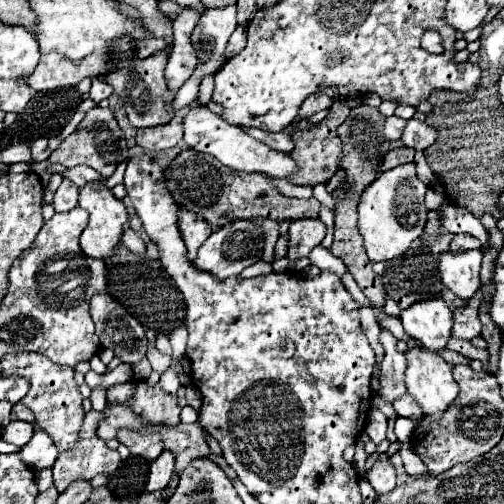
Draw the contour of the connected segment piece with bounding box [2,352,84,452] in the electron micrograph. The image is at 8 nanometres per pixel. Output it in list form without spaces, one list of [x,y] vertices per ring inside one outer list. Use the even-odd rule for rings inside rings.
[[[38,352],[6,354],[2,358],[2,376],[22,376],[30,382],[30,390],[20,402],[24,402],[32,410],[34,424],[54,440],[58,450],[64,452],[76,446],[84,420],[84,408],[82,394],[74,382],[74,370],[70,366],[54,364],[50,358]]]

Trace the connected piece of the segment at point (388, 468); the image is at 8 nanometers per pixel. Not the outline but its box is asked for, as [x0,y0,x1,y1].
[366,460,396,494]

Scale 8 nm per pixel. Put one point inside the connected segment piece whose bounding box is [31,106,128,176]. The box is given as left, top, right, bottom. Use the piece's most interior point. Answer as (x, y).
(97, 142)

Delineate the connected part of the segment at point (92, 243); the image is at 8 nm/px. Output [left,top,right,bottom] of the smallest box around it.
[80,182,128,258]

